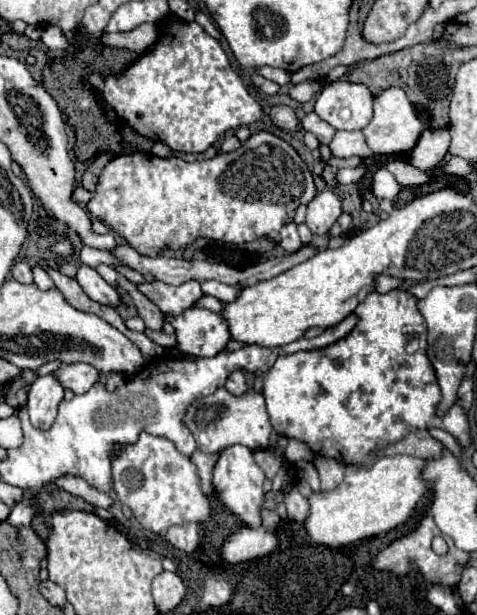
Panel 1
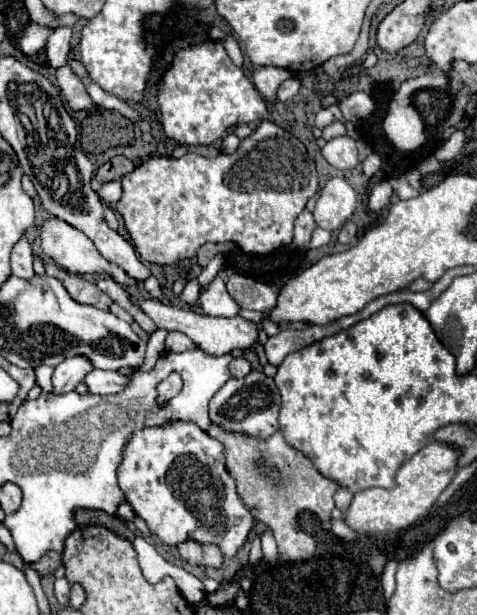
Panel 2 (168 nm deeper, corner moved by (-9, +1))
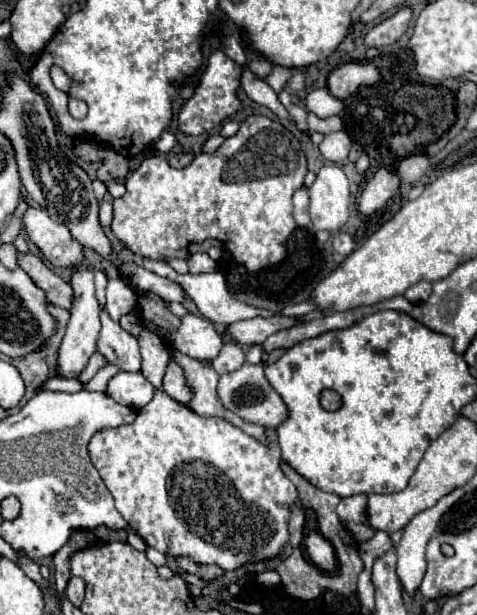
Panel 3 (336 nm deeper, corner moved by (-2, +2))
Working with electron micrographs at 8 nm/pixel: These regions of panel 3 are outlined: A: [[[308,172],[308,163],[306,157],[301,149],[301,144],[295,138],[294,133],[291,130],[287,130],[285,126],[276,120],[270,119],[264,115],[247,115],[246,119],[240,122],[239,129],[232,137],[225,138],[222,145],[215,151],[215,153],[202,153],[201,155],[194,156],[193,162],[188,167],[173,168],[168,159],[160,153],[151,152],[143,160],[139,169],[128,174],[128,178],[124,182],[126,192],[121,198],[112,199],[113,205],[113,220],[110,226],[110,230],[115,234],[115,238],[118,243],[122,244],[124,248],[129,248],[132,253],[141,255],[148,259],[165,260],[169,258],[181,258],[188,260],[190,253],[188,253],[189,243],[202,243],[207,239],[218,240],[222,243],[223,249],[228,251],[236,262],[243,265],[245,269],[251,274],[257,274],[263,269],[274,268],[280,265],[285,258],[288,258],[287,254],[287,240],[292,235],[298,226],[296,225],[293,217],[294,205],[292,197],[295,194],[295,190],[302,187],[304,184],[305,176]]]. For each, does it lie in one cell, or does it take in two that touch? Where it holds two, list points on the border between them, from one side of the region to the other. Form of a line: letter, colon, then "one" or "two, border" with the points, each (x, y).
A: one

